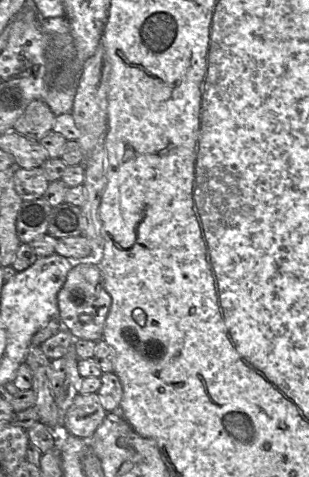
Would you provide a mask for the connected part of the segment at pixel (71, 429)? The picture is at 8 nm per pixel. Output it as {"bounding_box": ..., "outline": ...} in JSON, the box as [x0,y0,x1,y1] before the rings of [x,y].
{"bounding_box":[65,393,106,441],"outline":[[[79,393],[66,413],[65,427],[71,435],[89,441],[106,415],[97,393]]]}

